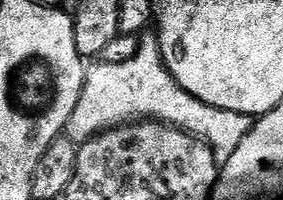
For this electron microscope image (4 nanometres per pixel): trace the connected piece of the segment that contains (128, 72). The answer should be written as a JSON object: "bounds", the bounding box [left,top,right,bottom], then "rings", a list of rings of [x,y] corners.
{"bounds":[65,47,252,162],"rings":[[[144,47],[135,53],[132,60],[125,62],[96,62],[86,69],[83,88],[75,104],[70,105],[65,125],[66,139],[72,142],[88,140],[106,128],[124,122],[157,120],[172,124],[182,132],[189,132],[204,140],[215,154],[216,161],[222,162],[233,154],[233,150],[251,129],[252,117],[243,112],[214,108],[200,98],[189,94],[171,76],[171,71],[154,47]]]}

